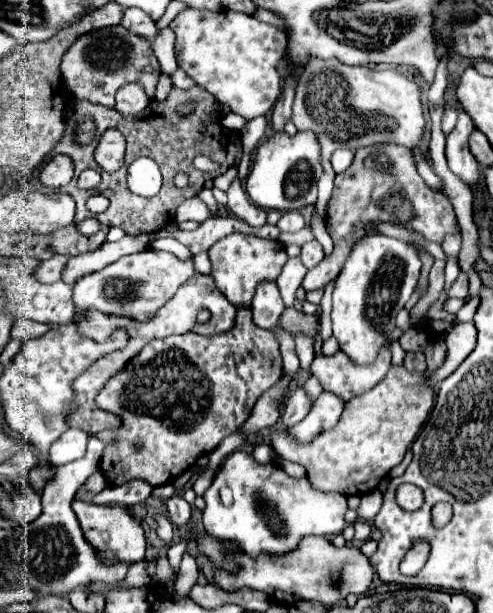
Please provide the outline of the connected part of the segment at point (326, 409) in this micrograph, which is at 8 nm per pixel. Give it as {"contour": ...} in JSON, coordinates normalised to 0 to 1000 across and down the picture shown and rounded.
{"contour":[[[653,638],[653,644],[637,654],[637,664],[625,674],[625,680],[592,697],[592,710],[609,723],[625,723],[641,706],[677,697],[690,684],[694,667],[698,667],[698,654],[686,644],[673,644],[669,638]]]}

